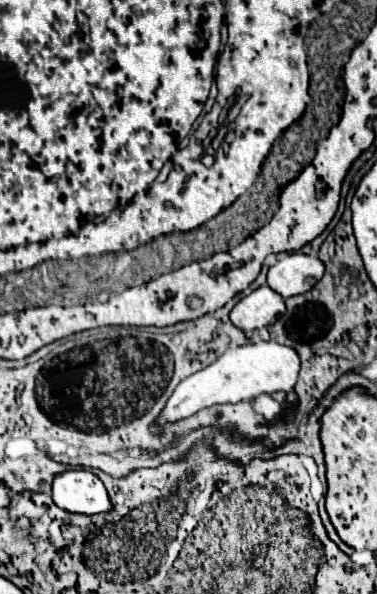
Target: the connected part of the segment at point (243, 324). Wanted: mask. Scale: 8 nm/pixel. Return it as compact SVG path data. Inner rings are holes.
M265 284L253 290L249 296L241 298L233 306L229 318L243 332L253 332L257 328L273 324L283 312L285 312L283 298Z

